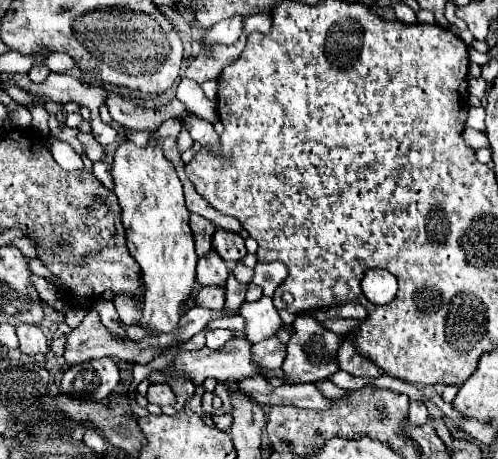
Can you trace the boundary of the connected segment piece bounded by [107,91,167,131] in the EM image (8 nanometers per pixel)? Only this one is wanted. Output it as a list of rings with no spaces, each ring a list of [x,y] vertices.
[[[109,91],[107,107],[113,117],[113,121],[121,123],[123,127],[131,131],[157,131],[159,125],[167,119],[167,115],[161,109],[145,109],[131,101],[125,101],[117,91]]]

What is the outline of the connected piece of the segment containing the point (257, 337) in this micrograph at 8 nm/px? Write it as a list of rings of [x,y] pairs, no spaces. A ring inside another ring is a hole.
[[[261,297],[253,303],[243,301],[239,307],[239,315],[245,319],[245,339],[249,343],[269,339],[283,327],[283,321],[271,297]]]

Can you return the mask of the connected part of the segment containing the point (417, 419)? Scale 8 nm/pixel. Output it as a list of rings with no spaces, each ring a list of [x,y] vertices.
[[[411,401],[409,419],[411,419],[411,423],[415,423],[415,425],[423,425],[423,423],[427,423],[427,421],[429,421],[429,411],[427,411],[425,403],[417,403],[417,401]]]

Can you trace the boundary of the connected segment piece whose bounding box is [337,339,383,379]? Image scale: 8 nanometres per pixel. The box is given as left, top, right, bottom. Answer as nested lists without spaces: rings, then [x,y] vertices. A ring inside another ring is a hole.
[[[349,339],[343,341],[343,347],[339,347],[337,351],[337,367],[355,375],[355,377],[381,377],[383,371],[371,363],[369,359],[361,357],[355,349],[353,349],[353,343]]]

